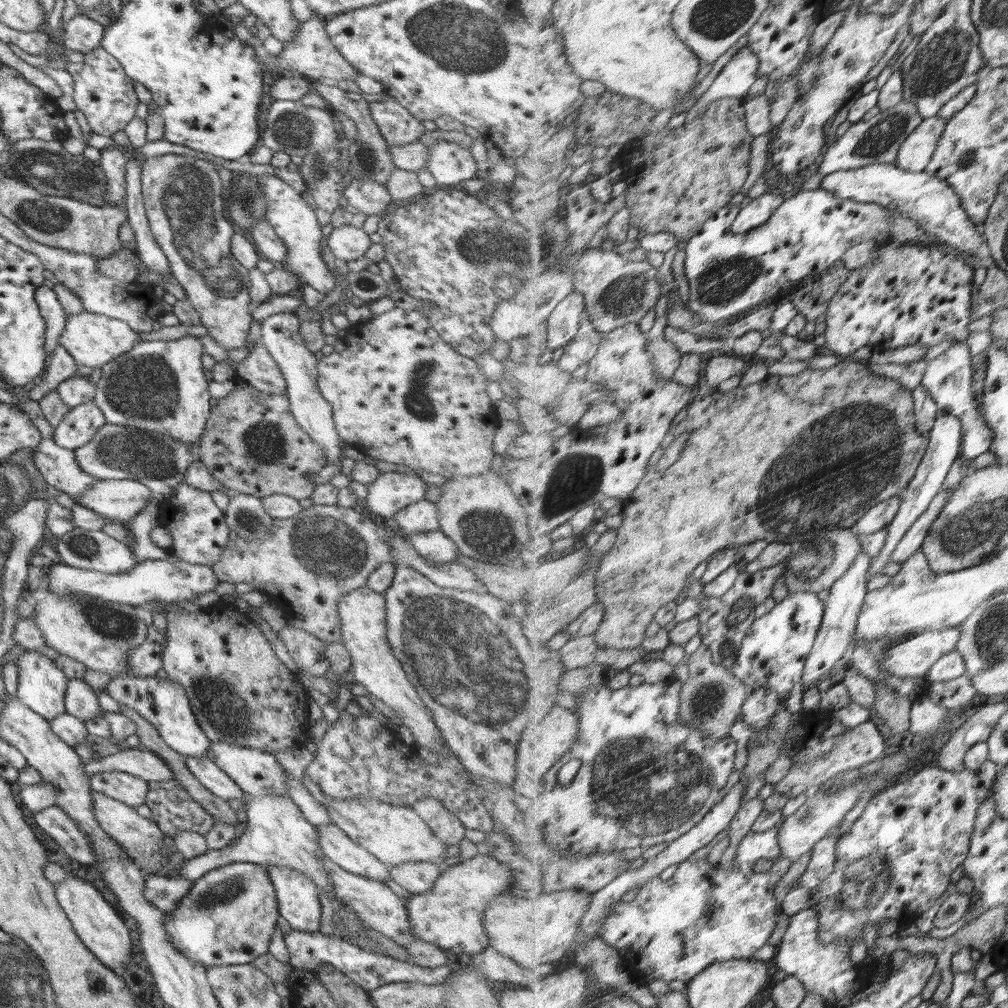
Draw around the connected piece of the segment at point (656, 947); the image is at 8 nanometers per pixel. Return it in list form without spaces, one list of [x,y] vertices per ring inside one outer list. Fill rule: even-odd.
[[[780,822],[768,832],[748,834],[740,844],[732,870],[722,869],[720,862],[712,866],[706,856],[702,860],[690,858],[680,863],[671,879],[662,880],[659,876],[652,879],[634,900],[620,901],[608,911],[606,919],[602,919],[604,925],[600,929],[600,939],[612,947],[616,946],[622,956],[631,962],[632,971],[640,969],[644,974],[646,967],[650,968],[650,977],[664,979],[668,984],[676,979],[685,981],[687,985],[692,984],[696,976],[714,963],[753,958],[754,952],[769,944],[778,924],[778,916],[784,912],[783,903],[778,902],[774,892],[778,882],[790,872],[794,860],[784,855],[780,846],[782,825],[784,823]],[[760,860],[774,860],[775,863],[770,871],[760,873],[756,872],[756,864]]]

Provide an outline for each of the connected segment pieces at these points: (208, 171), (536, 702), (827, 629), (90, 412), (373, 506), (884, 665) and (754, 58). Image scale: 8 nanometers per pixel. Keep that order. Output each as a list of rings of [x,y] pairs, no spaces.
[[[162,154],[141,164],[141,192],[143,206],[152,237],[168,262],[170,272],[184,287],[190,304],[200,313],[202,325],[210,336],[227,352],[244,347],[253,318],[249,312],[249,270],[244,269],[231,254],[230,242],[234,234],[231,220],[224,216],[224,184],[212,163],[198,157]]]
[[[406,564],[395,565],[394,580],[383,596],[386,602],[386,640],[392,648],[392,655],[400,662],[408,681],[420,696],[422,703],[426,708],[430,708],[433,722],[451,754],[456,756],[456,761],[462,764],[464,770],[468,770],[468,775],[476,776],[482,785],[504,784],[504,786],[512,787],[516,776],[516,747],[521,740],[521,732],[524,731],[525,725],[531,724],[534,720],[540,720],[542,724],[552,710],[568,701],[567,696],[561,694],[560,680],[566,672],[561,649],[556,646],[556,643],[528,640],[522,632],[520,620],[516,614],[512,614],[510,603],[498,600],[496,596],[488,594],[485,590],[480,593],[467,590],[458,592],[456,589],[436,586],[424,574],[420,574],[418,570]]]
[[[862,549],[850,571],[831,588],[831,594],[827,600],[824,624],[820,630],[814,651],[807,661],[806,674],[803,677],[804,693],[812,687],[817,687],[820,678],[828,675],[842,658],[851,655],[854,639],[856,639],[856,631],[858,631],[860,613],[863,611],[867,594],[870,591],[868,588],[868,570],[872,566],[872,560],[870,553],[866,549]]]
[[[93,401],[79,404],[71,407],[68,414],[54,427],[52,439],[58,446],[72,451],[92,439],[104,427],[104,423],[106,418]]]
[[[380,472],[376,480],[367,486],[367,512],[384,522],[391,522],[396,512],[426,496],[424,480],[409,472]]]
[[[962,626],[919,634],[908,634],[904,636],[904,639],[900,639],[898,645],[890,647],[889,652],[879,662],[881,670],[885,671],[890,677],[926,677],[942,656],[953,652],[954,649],[958,649],[960,637],[962,637]]]
[[[746,46],[712,84],[710,90],[692,106],[687,109],[686,120],[690,116],[699,118],[699,113],[720,99],[746,98],[752,86],[760,80],[760,57]]]

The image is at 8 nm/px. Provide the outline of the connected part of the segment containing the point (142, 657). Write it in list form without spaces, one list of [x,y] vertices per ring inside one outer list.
[[[154,625],[148,626],[148,635],[142,644],[130,647],[125,652],[125,674],[137,678],[154,677],[163,667],[162,638],[166,632],[158,630]]]

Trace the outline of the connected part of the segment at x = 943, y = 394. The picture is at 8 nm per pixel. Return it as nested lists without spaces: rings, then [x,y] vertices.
[[[959,342],[946,352],[929,361],[923,385],[938,402],[940,408],[946,408],[952,415],[963,420],[965,436],[963,439],[963,456],[972,461],[987,454],[992,449],[996,436],[988,426],[988,418],[982,407],[978,407],[978,396],[973,393],[974,368],[972,368],[972,348],[966,342]]]

